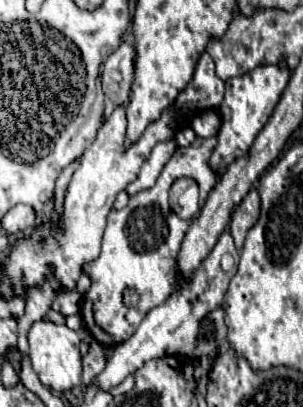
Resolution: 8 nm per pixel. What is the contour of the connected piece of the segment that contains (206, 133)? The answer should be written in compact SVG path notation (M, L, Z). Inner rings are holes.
M207 109L203 113L199 113L199 117L193 119L191 123L191 129L195 131L197 137L215 137L217 131L219 131L219 115L215 109Z

